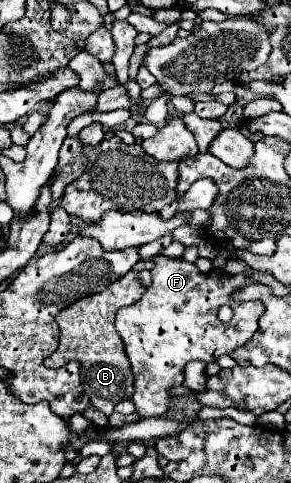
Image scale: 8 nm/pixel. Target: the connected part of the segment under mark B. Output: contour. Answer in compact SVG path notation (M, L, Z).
M130 271L122 279L110 283L104 291L80 299L56 315L56 323L60 327L60 345L44 361L44 365L60 367L68 361L78 361L82 365L82 383L86 395L90 397L92 405L106 417L114 413L116 403L132 399L134 393L134 375L124 353L124 343L114 329L114 315L120 307L136 303L144 291L146 287L140 283L140 273Z

